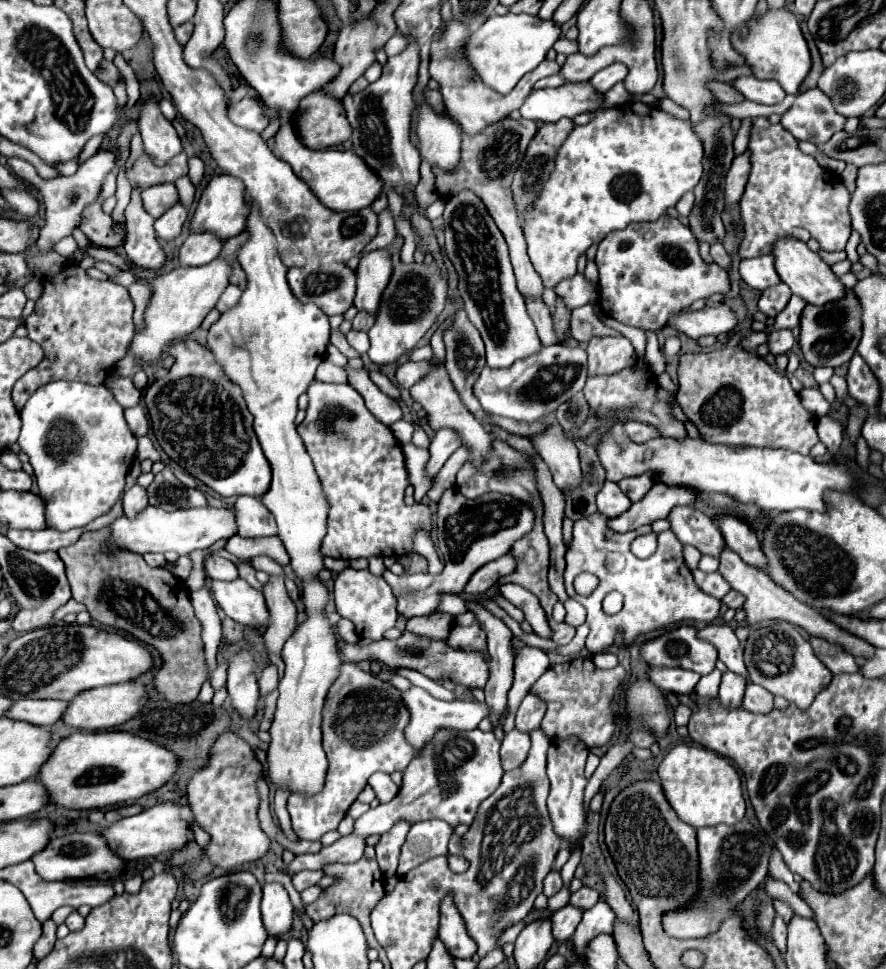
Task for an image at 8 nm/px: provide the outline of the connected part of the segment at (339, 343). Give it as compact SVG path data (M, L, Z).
M340 328L332 330L332 334L330 334L330 342L332 342L344 356L348 356L348 358L356 358L356 356L360 356L356 350L350 348L350 344L346 342L346 336L340 332Z

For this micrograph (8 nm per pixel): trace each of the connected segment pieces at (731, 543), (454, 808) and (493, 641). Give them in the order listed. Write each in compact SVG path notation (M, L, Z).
M714 516L714 522L718 524L728 548L740 554L746 564L766 568L766 556L762 552L762 546L746 520L740 520L736 516Z
M442 728L436 732L424 752L416 756L408 768L404 770L404 780L398 796L378 808L368 810L362 818L356 820L354 834L340 838L332 846L322 848L316 854L302 854L296 856L288 864L288 874L298 874L300 870L322 870L326 864L332 862L356 862L364 854L364 840L370 834L384 834L396 822L404 820L408 824L416 824L422 820L440 818L446 820L452 828L458 824L472 824L478 806L500 786L502 780L502 764L500 764L500 742L496 740L494 732L470 730L470 732L448 732Z
M468 602L468 610L476 614L476 618L482 624L482 630L488 634L488 652L492 656L492 662L490 662L490 676L488 676L488 684L484 686L484 694L486 694L486 704L492 708L490 720L492 724L496 724L506 710L506 694L512 686L512 664L514 664L512 632L500 618L492 616L480 604Z

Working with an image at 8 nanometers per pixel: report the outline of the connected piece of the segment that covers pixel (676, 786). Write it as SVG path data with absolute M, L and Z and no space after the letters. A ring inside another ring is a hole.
M674 746L658 766L658 776L664 794L680 820L694 828L736 824L746 814L746 802L742 796L742 782L736 768L720 754L698 746Z

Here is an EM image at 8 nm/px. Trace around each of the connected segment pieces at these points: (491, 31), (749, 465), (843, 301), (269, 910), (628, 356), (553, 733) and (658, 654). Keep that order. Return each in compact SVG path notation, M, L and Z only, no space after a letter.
M508 12L506 16L490 16L468 40L466 56L484 84L502 94L508 94L526 72L534 70L546 58L548 50L554 46L560 34L562 30L558 24L554 24L552 20L542 20L538 16L512 12Z
M614 424L608 428L606 436L598 440L596 454L606 470L606 478L612 482L652 472L654 482L692 488L696 498L704 492L720 492L740 500L742 504L756 504L766 512L784 512L794 508L824 510L826 506L822 496L826 488L854 492L854 476L846 466L838 462L820 464L810 456L800 456L786 448L730 448L694 438L668 440L662 436L648 440L646 444L636 444L624 436L622 424Z
M846 290L846 296L824 306L806 304L800 318L800 348L808 364L838 368L854 356L860 332L860 304L856 304L854 290Z
M264 884L262 896L262 922L270 938L282 938L290 932L294 908L288 892L280 884Z
M594 336L588 342L588 374L614 374L630 366L636 360L636 352L628 338L598 338Z
M580 656L576 660L550 666L532 686L532 694L540 696L546 702L546 714L542 718L544 734L552 738L568 738L576 736L588 748L604 746L610 742L616 730L616 716L610 708L610 702L620 688L626 670L616 666L612 670L600 670L592 664L588 656Z
M680 626L642 646L642 658L652 666L674 666L710 674L716 666L718 652L712 644L698 640L694 626Z

